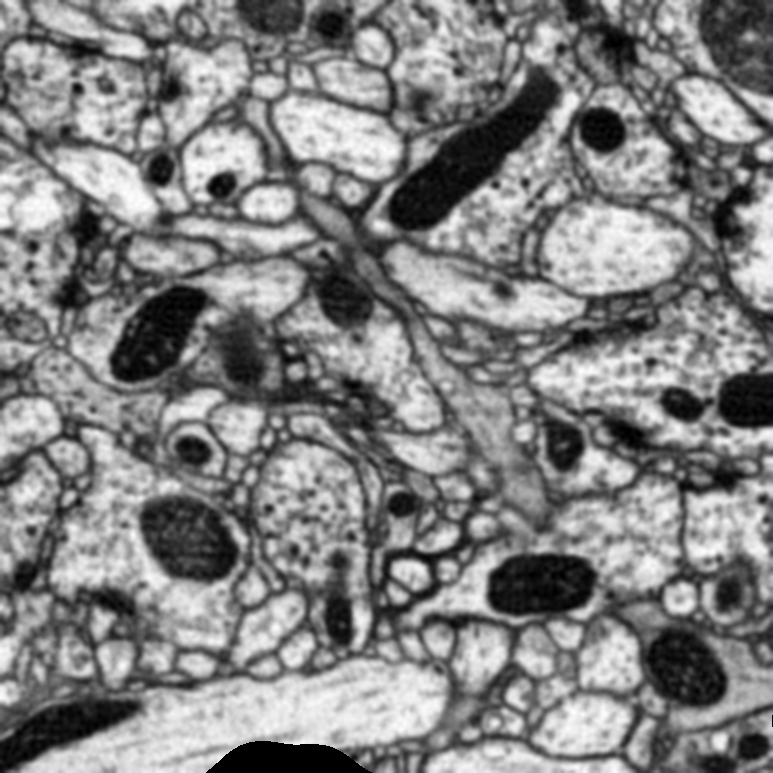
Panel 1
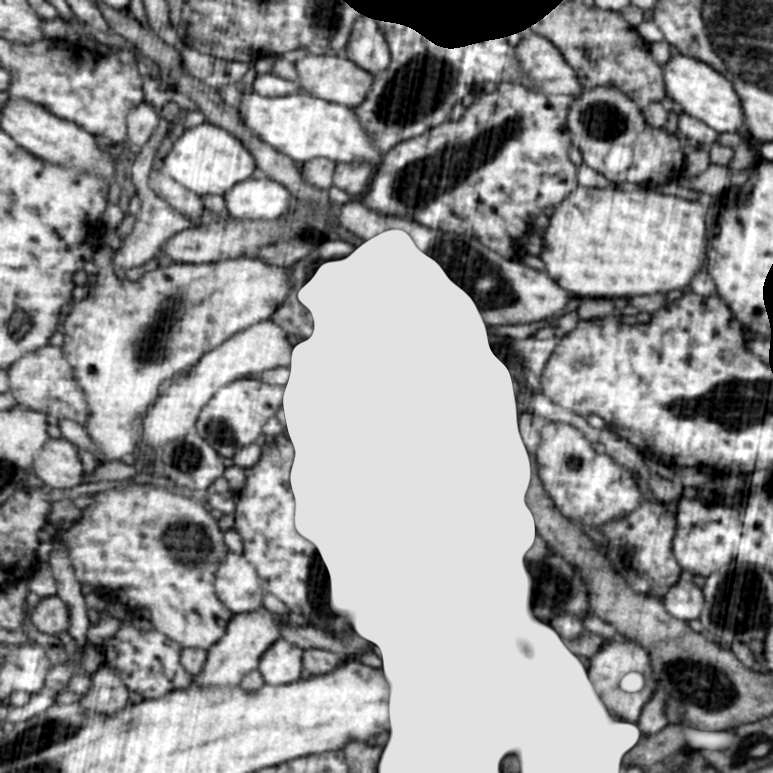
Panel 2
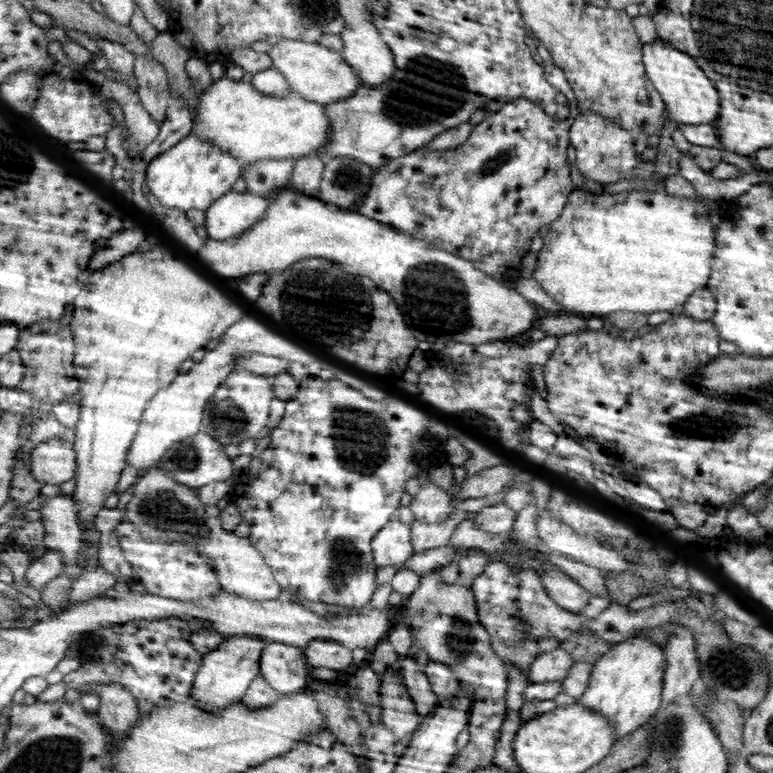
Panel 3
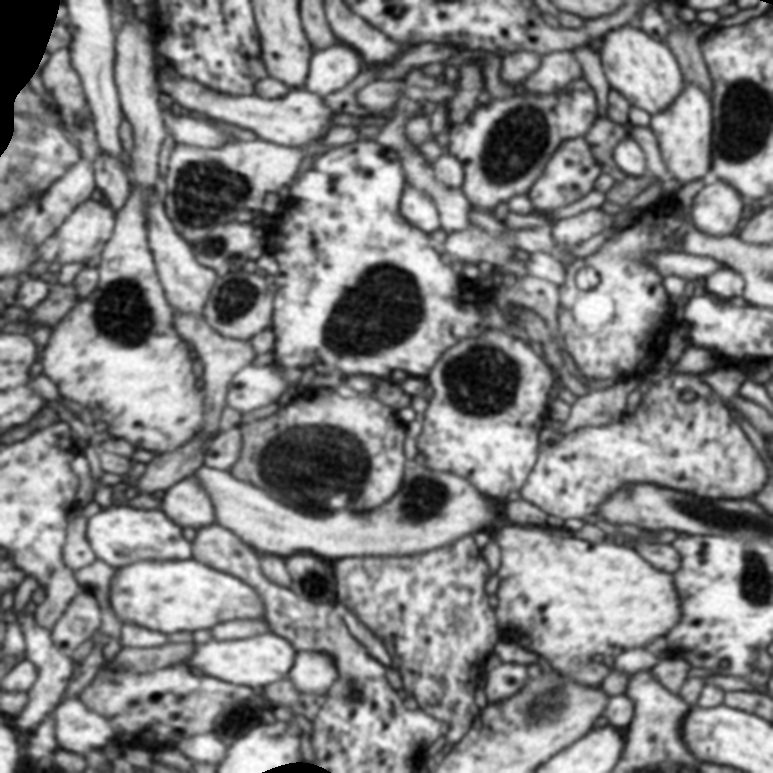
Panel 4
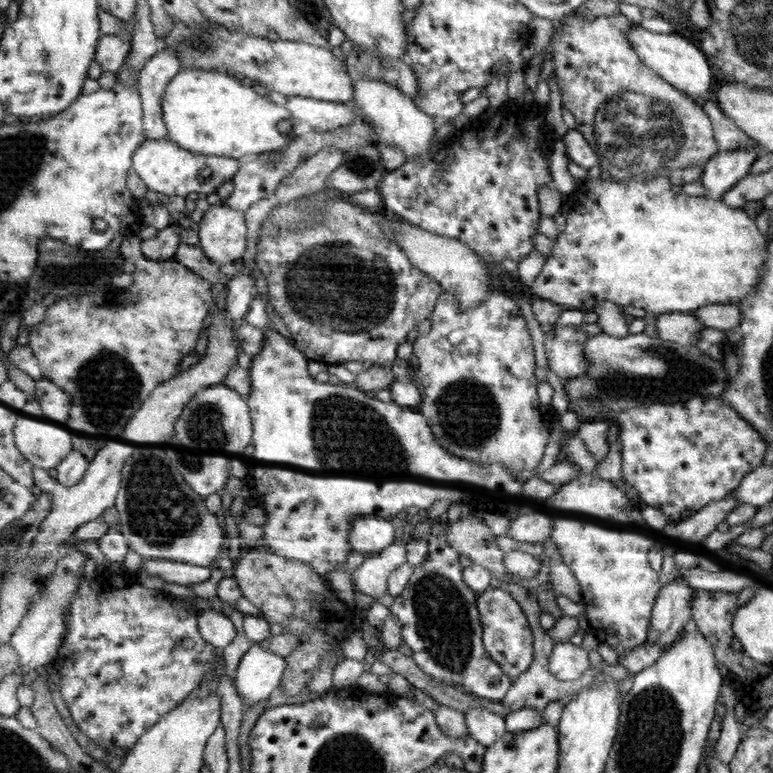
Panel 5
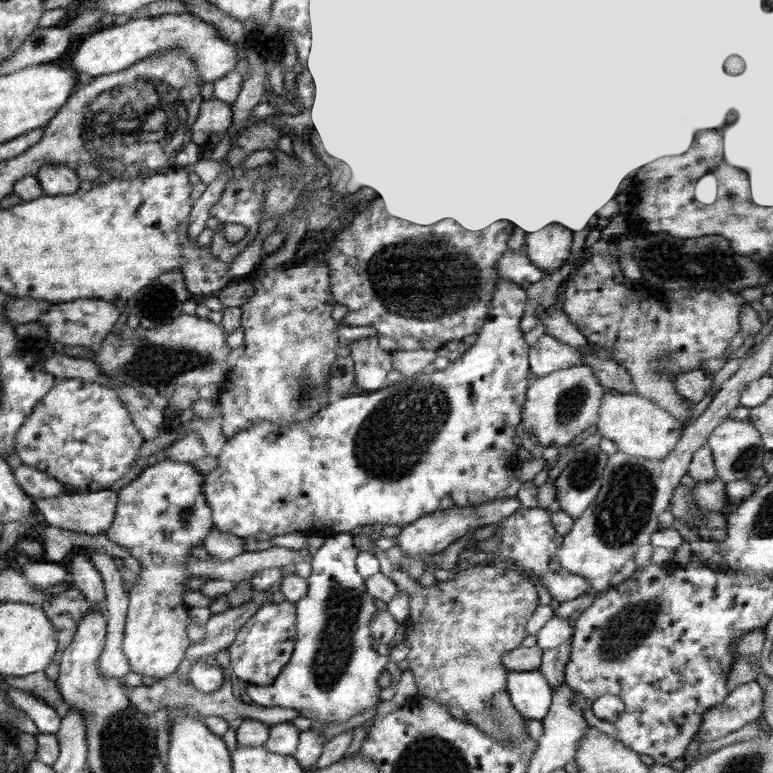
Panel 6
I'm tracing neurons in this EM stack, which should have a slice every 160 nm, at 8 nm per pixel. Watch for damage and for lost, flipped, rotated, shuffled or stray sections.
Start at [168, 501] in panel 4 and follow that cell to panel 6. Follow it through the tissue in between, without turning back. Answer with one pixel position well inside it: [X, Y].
[547, 245]

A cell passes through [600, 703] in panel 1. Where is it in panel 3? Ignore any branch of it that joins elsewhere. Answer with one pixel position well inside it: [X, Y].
[563, 743]

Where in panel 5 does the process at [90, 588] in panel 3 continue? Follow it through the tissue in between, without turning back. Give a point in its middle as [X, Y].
[173, 572]

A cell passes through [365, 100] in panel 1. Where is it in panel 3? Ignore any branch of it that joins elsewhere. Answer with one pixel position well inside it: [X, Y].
[321, 75]

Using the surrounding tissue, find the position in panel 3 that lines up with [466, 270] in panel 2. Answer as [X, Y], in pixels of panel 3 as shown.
[452, 296]

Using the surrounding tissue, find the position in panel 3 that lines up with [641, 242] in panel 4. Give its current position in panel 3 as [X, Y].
[616, 580]

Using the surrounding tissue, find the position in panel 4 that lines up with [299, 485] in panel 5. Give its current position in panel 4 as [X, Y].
[326, 243]

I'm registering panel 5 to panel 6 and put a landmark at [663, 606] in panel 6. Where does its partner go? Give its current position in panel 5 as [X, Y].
[111, 598]

